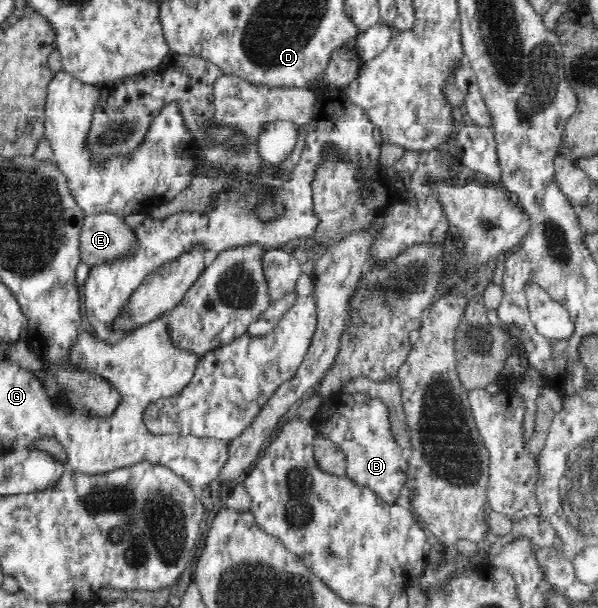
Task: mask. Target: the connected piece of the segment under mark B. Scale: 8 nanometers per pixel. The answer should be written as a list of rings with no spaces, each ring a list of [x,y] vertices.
[[[338,393],[326,399],[311,423],[316,433],[329,439],[342,450],[349,480],[371,489],[388,505],[402,502],[402,487],[407,482],[409,460],[404,457],[403,449],[394,440],[389,410],[380,399],[366,393]]]

